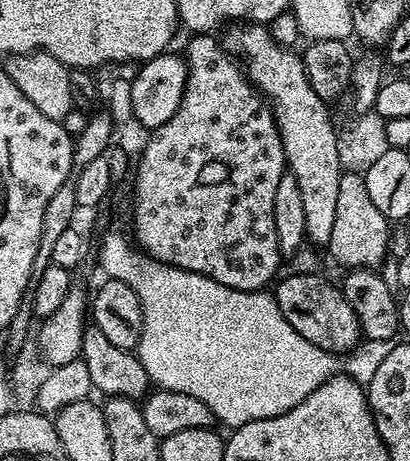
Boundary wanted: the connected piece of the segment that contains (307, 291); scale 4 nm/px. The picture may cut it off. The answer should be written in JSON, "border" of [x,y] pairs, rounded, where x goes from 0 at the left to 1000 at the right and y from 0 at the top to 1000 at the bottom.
{"border":[[[705,592],[707,599],[668,627],[671,651],[712,711],[761,748],[822,772],[849,768],[873,751],[883,733],[876,692],[868,690],[859,664],[849,662],[849,651],[839,646],[832,623],[812,618],[778,594]]]}

